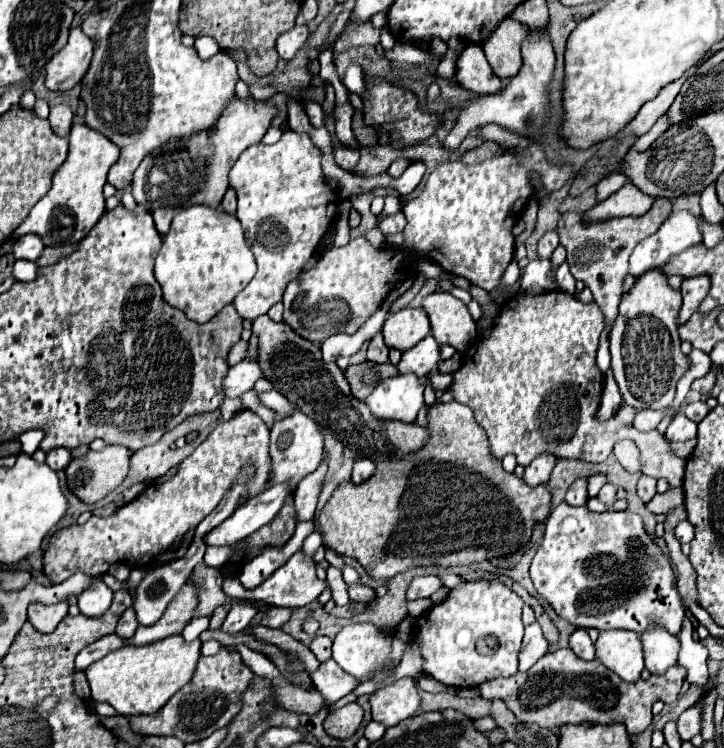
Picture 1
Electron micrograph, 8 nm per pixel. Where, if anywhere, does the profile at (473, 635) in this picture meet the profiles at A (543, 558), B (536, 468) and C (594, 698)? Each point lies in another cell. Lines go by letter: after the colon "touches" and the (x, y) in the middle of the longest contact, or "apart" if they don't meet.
A: apart
B: apart
C: touches (496, 677)

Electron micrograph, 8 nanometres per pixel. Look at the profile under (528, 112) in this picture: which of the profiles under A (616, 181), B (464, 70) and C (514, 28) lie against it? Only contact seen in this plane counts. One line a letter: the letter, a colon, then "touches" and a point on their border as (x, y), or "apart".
A: apart
B: touches (495, 93)
C: touches (521, 57)

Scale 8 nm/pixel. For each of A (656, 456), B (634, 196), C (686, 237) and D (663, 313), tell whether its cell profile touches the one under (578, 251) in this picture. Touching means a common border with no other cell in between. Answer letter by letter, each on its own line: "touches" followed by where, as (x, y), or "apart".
A: touches (601, 312)
B: touches (619, 215)
C: touches (643, 239)
D: touches (617, 312)

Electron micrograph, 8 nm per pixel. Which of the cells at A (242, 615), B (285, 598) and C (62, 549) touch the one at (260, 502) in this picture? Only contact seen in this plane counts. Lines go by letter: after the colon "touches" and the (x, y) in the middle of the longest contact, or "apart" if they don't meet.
A: apart
B: apart
C: touches (258, 492)

